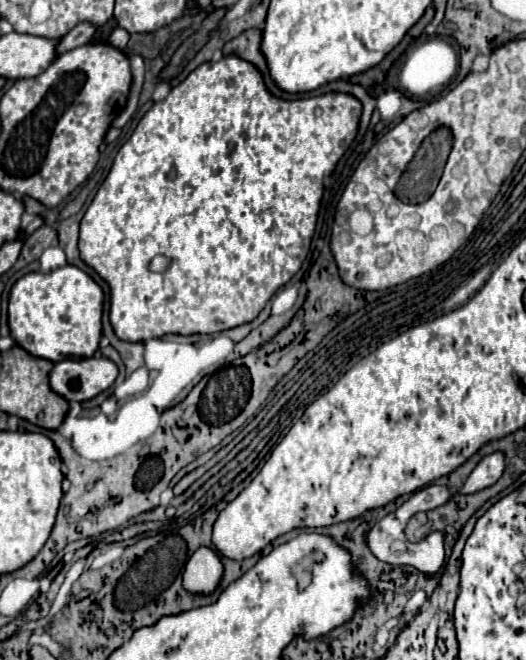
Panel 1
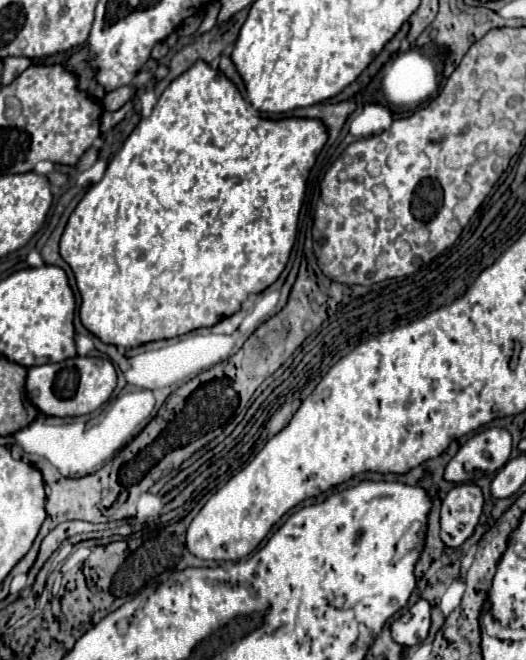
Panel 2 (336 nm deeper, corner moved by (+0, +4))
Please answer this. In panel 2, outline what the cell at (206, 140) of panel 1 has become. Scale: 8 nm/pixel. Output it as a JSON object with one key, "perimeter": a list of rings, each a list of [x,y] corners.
{"perimeter":[[[205,61],[193,63],[163,91],[157,105],[153,107],[153,113],[139,121],[139,125],[123,143],[117,157],[109,163],[103,179],[81,199],[81,203],[69,217],[69,223],[61,237],[61,257],[71,265],[77,279],[77,287],[81,291],[81,323],[103,343],[111,343],[117,347],[137,347],[149,341],[177,337],[201,327],[213,327],[223,317],[237,313],[247,295],[261,293],[263,289],[273,285],[285,269],[297,235],[297,221],[305,197],[307,177],[317,161],[317,155],[325,147],[327,137],[327,125],[319,119],[265,119],[253,115],[239,89],[225,77],[223,71],[213,69]]]}

